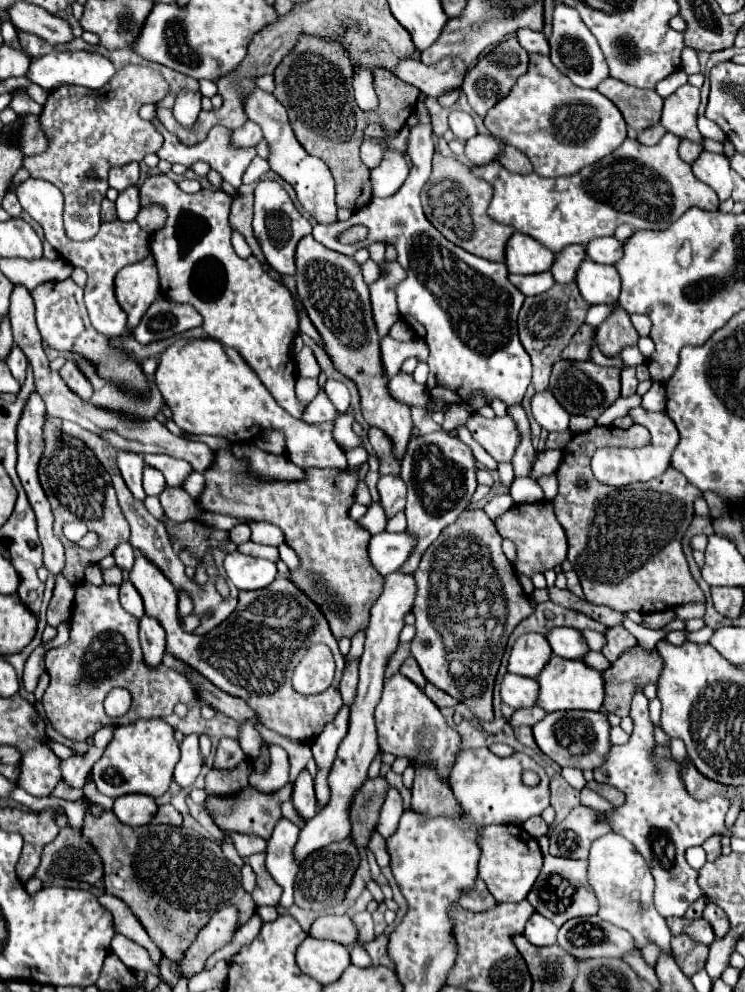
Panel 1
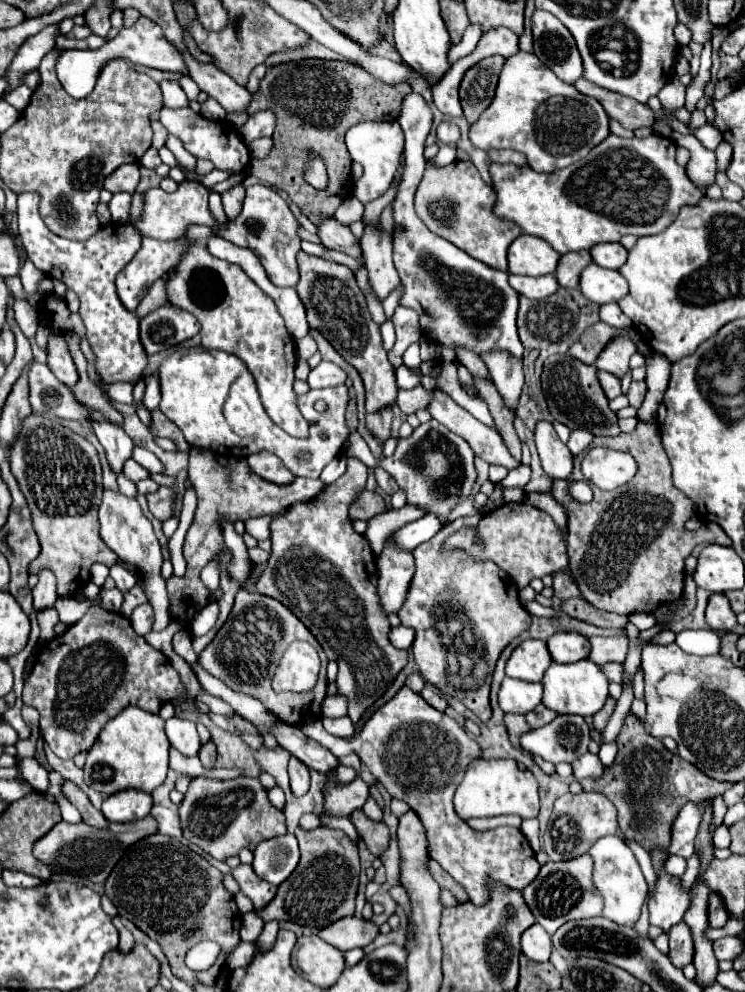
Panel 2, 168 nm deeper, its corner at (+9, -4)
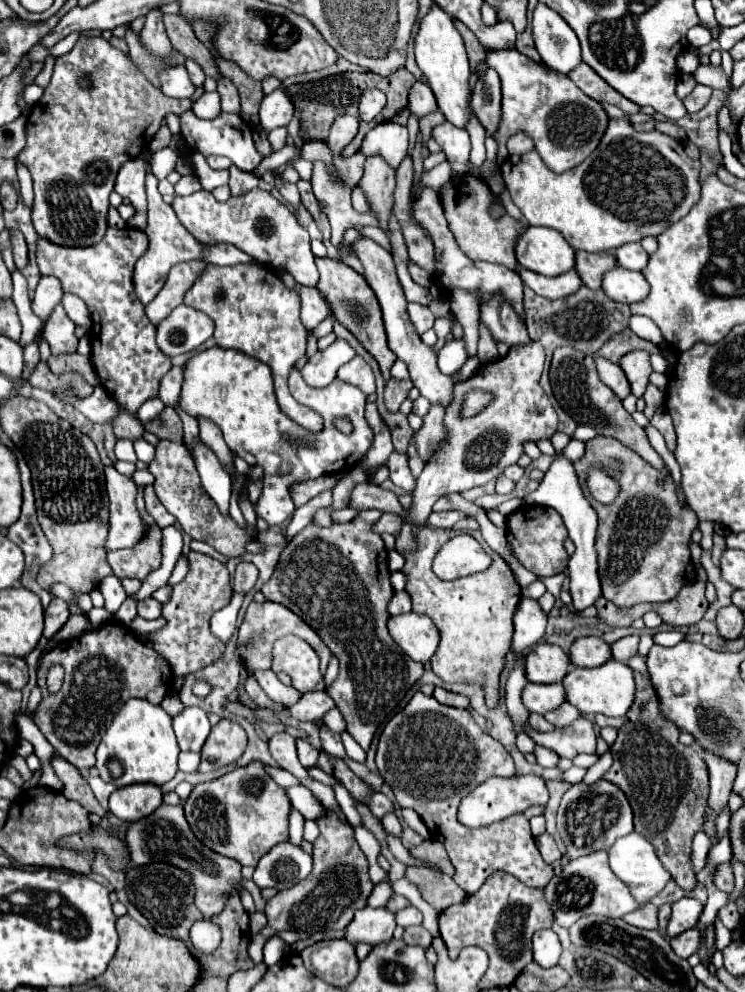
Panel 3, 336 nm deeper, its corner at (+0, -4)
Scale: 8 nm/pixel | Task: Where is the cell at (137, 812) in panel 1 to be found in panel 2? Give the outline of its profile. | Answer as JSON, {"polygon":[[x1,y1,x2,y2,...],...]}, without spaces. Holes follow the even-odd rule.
{"polygon":[[121,790,103,802,103,814,109,822,133,822,151,812,153,798,143,790]]}

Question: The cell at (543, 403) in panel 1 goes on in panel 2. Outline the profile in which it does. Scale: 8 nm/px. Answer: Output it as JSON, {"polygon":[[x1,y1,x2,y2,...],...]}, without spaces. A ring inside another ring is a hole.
{"polygon":[[539,420,535,426,535,444,539,450,543,472,553,480,569,480,573,472,573,454,559,440,553,424]]}

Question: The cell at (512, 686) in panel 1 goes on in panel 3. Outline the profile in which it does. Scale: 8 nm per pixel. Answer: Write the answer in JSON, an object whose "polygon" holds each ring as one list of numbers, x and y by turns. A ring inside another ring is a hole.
{"polygon":[[528,682,522,690,522,702,530,712,546,714,556,710,558,704,564,702,562,684,532,684]]}

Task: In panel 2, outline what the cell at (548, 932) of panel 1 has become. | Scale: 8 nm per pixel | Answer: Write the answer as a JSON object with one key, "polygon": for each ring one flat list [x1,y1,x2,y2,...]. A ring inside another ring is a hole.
{"polygon":[[533,924,521,936,521,950,533,962,547,962,551,956,551,936,541,924]]}

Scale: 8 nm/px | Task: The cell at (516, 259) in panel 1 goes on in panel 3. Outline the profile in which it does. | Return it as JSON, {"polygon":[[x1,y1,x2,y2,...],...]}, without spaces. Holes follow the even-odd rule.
{"polygon":[[528,226,516,246,520,266,544,274,558,276,574,268,574,250,560,232,542,226]]}

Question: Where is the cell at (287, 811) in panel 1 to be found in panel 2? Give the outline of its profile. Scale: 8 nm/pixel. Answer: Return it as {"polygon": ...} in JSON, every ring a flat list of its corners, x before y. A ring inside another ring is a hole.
{"polygon":[[315,828,311,832,295,832,301,848,301,860,293,876,277,888,275,898,261,910,257,916,263,922,271,920,291,920,295,924,307,926,313,932,319,932,355,912,355,896,359,888,359,854,357,846,341,830]]}

